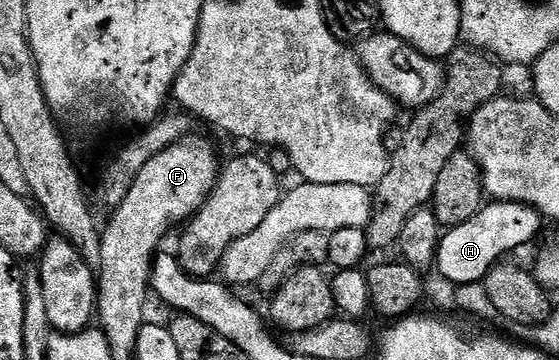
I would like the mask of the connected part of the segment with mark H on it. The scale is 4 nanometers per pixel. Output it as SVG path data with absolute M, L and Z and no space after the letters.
M493 201L482 206L481 210L475 213L475 217L471 217L471 221L463 221L463 225L448 228L444 232L443 263L445 259L445 268L441 271L442 277L445 279L457 279L456 281L484 280L487 272L492 267L497 266L502 257L508 256L505 254L512 247L521 247L524 243L531 242L540 233L541 223L543 223L542 214L526 204Z

